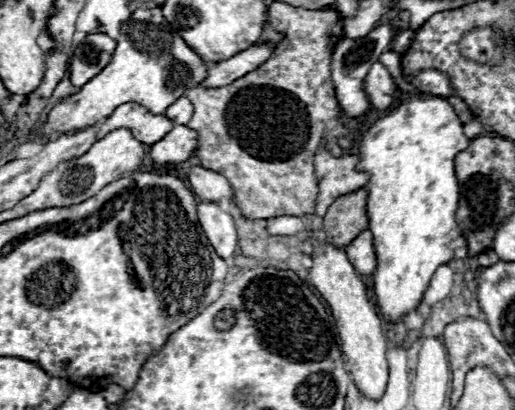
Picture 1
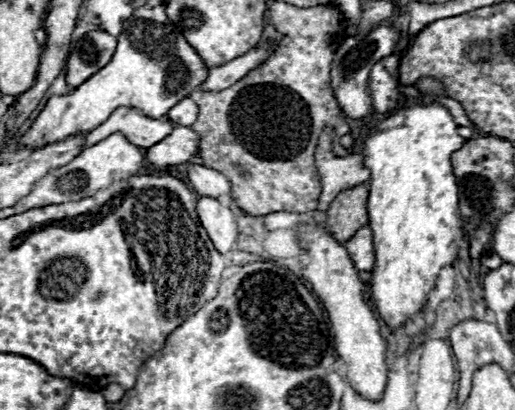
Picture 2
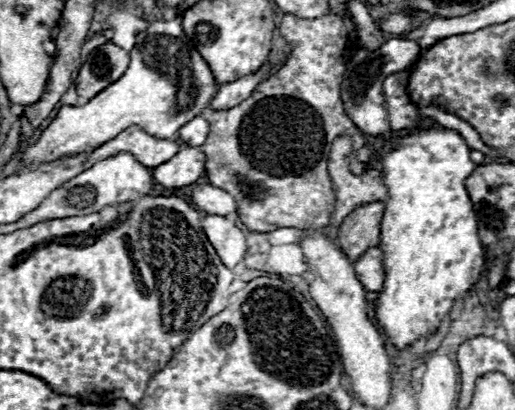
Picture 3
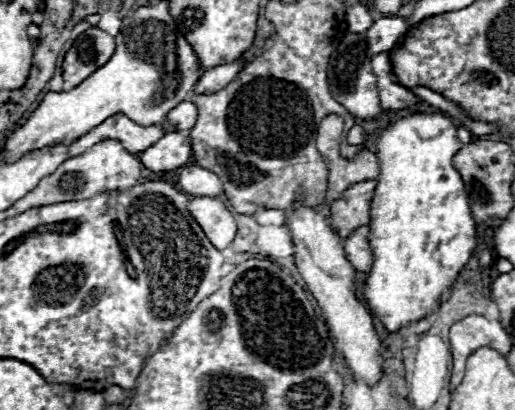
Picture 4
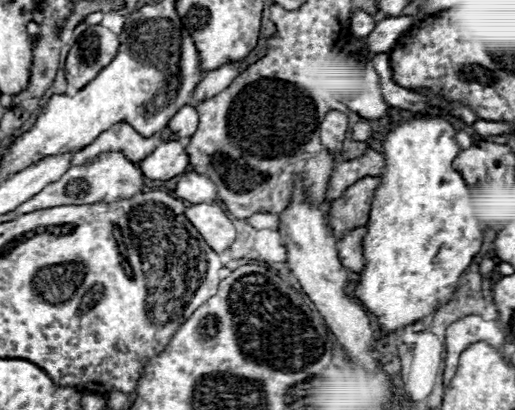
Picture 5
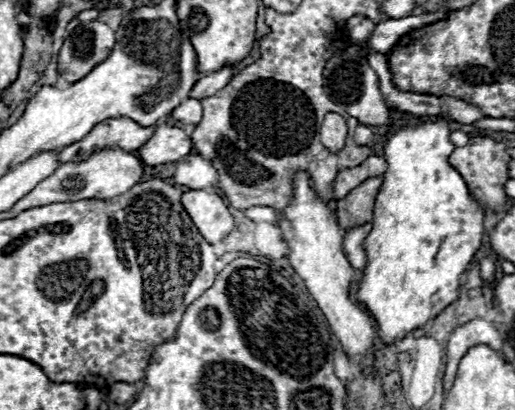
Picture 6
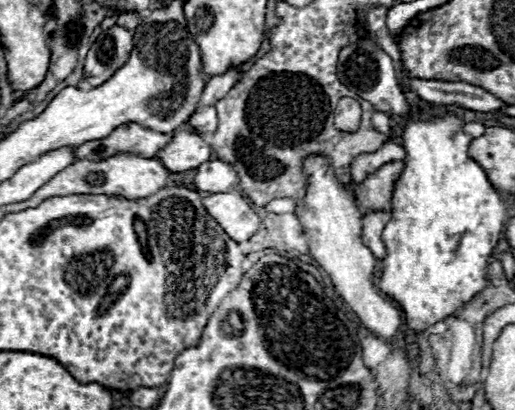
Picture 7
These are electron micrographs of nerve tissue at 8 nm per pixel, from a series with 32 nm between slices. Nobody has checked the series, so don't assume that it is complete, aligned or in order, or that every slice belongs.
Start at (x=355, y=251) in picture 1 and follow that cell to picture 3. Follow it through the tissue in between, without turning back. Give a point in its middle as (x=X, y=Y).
(x=371, y=274)

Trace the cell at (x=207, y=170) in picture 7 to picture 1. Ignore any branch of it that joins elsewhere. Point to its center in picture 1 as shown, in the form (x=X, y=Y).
(x=206, y=185)

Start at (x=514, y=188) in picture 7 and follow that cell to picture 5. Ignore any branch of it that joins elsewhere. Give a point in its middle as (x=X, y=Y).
(x=490, y=170)

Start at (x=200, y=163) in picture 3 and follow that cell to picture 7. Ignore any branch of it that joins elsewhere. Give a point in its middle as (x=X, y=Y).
(x=187, y=151)

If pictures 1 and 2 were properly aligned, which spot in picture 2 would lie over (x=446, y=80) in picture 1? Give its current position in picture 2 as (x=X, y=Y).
(x=445, y=84)

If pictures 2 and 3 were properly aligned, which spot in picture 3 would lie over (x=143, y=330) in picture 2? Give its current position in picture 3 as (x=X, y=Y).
(x=150, y=343)

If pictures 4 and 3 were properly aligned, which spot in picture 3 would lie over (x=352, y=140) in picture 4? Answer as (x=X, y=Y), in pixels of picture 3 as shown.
(x=363, y=159)

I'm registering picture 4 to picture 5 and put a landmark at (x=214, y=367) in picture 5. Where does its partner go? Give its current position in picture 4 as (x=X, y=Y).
(x=218, y=363)

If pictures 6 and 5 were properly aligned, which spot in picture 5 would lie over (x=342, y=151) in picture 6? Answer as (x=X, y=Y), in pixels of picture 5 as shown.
(x=341, y=146)

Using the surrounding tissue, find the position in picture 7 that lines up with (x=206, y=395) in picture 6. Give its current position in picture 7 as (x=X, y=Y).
(x=228, y=403)

